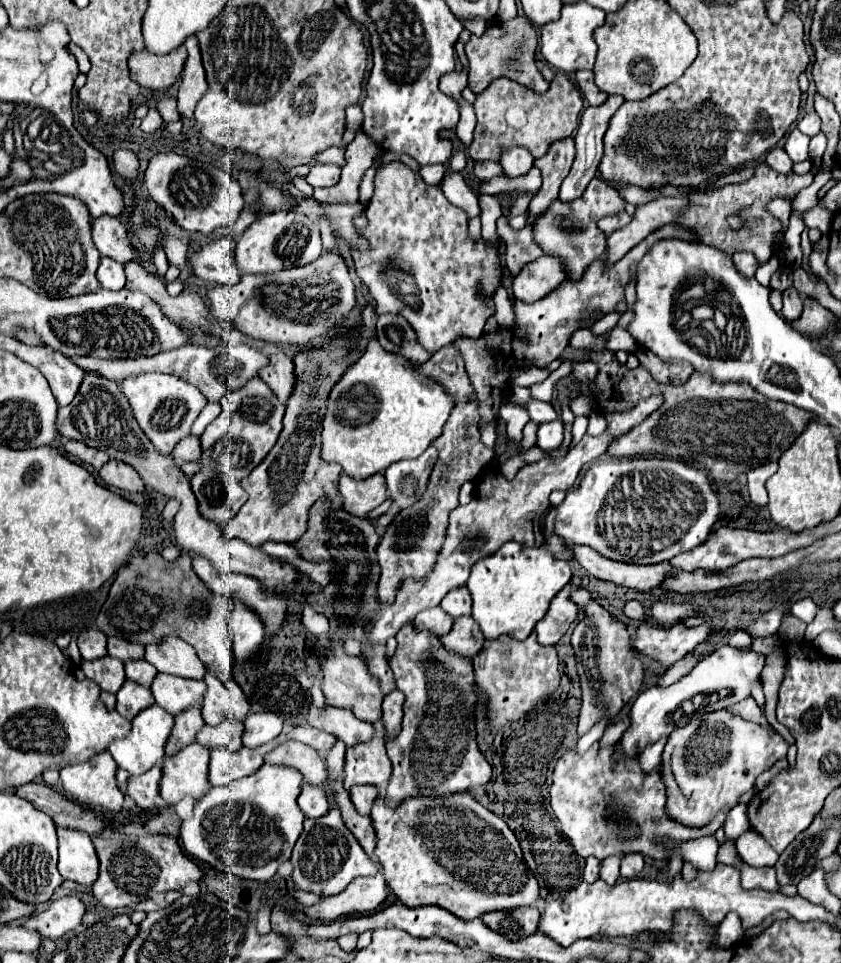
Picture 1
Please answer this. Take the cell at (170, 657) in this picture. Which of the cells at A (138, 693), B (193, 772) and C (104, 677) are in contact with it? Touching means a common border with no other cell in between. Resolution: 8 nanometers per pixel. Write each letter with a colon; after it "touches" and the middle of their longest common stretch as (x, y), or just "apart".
A: apart
B: apart
C: apart

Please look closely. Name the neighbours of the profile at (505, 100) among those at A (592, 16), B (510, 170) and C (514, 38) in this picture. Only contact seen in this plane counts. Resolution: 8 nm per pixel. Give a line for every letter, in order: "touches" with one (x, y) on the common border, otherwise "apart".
A: touches (564, 72)
B: touches (519, 146)
C: touches (517, 82)

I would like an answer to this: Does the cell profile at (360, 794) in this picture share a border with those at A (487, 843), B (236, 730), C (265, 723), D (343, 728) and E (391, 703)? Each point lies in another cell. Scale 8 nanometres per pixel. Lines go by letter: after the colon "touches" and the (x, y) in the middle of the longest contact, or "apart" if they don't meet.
A: touches (372, 802)
B: apart
C: apart
D: apart
E: apart

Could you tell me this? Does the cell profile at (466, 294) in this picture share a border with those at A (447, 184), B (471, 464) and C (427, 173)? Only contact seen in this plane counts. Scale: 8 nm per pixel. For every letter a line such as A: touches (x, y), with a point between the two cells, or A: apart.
A: touches (453, 204)
B: touches (442, 348)
C: touches (426, 182)

